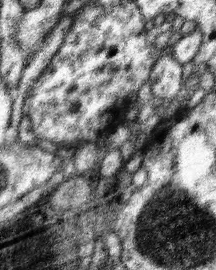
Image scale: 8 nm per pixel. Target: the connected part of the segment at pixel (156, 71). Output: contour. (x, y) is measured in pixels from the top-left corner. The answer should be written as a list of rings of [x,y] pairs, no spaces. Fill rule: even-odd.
[[[172,45],[161,46],[160,57],[152,67],[150,73],[150,88],[153,96],[162,99],[165,104],[171,100],[182,88],[182,66],[174,57],[172,57]]]

